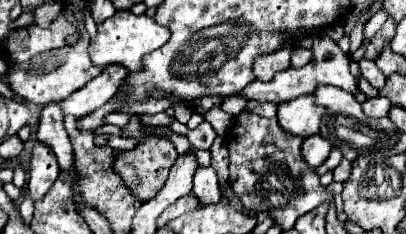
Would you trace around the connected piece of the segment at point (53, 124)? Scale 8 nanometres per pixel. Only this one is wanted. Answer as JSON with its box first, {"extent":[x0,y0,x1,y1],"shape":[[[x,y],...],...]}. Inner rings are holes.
{"extent":[38,103,74,171],"shape":[[[50,103],[40,113],[40,125],[38,125],[38,141],[48,145],[62,171],[70,171],[74,165],[74,153],[72,143],[68,139],[68,133],[64,129],[64,115],[60,115],[60,107],[56,103]]]}

